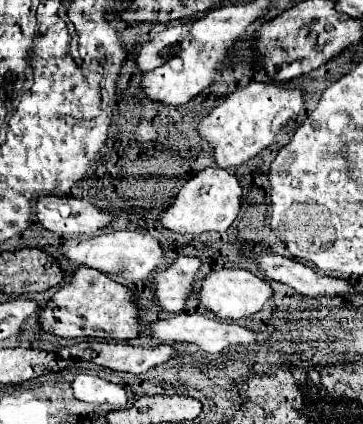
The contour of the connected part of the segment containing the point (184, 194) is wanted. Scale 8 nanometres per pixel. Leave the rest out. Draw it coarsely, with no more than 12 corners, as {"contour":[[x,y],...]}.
{"contour":[[223,168],[195,174],[161,214],[177,234],[225,232],[241,184]]}

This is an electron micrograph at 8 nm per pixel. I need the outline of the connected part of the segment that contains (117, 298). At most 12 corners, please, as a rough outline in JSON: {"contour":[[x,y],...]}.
{"contour":[[79,266],[41,310],[59,338],[137,338],[129,288]]}

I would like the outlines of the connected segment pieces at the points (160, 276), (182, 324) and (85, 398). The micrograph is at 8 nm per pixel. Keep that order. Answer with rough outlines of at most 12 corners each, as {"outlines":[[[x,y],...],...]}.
{"outlines":[[[179,256],[155,274],[151,288],[161,312],[185,308],[199,258]],[[177,314],[149,326],[145,346],[181,342],[219,354],[251,344],[239,322]],[[89,374],[71,382],[81,402],[125,408],[127,392]]]}

